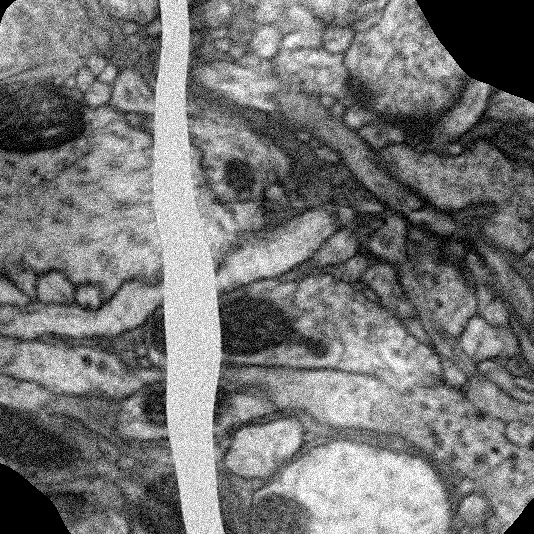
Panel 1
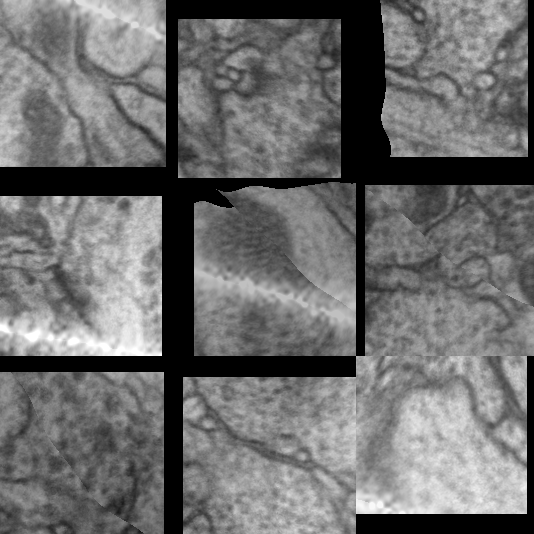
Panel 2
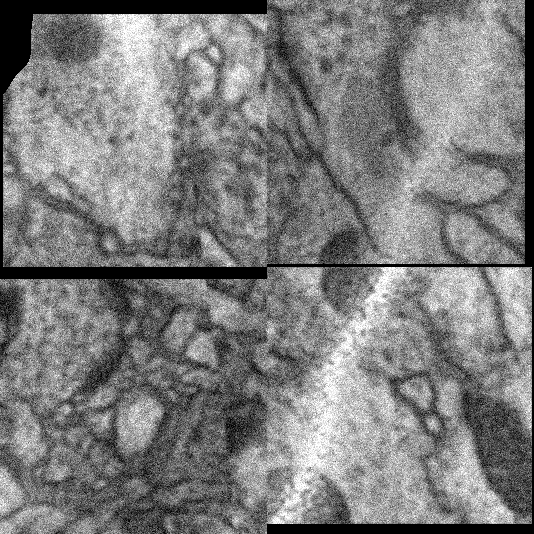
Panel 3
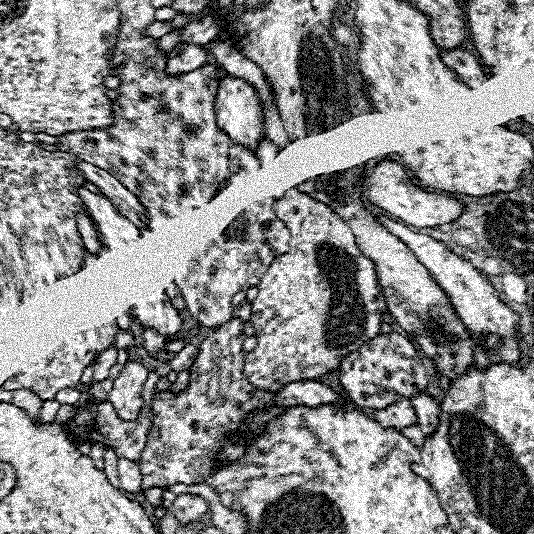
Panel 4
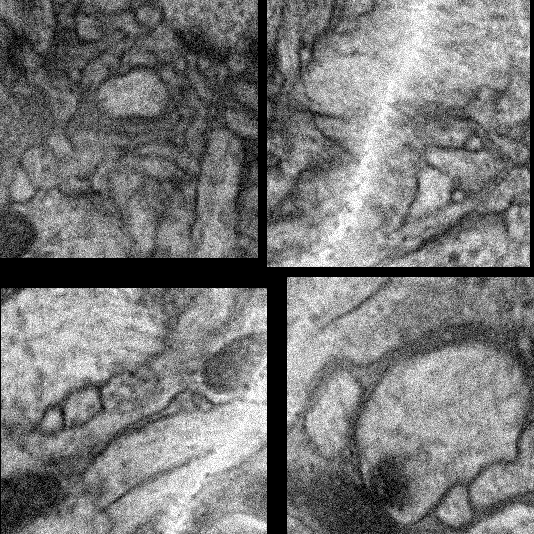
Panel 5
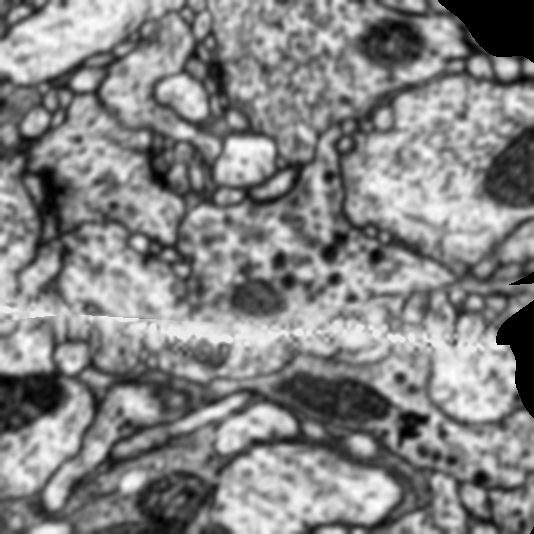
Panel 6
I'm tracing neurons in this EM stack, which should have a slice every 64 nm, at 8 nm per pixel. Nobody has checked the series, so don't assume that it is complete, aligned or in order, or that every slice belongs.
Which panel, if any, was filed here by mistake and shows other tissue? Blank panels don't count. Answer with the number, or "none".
none

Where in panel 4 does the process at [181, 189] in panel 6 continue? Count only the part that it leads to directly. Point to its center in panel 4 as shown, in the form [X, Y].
[185, 360]

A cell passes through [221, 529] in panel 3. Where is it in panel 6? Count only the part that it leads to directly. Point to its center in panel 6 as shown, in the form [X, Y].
[33, 124]

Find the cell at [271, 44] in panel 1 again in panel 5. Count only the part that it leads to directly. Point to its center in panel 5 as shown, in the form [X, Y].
[94, 73]

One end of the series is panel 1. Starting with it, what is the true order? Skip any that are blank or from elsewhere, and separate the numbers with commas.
1, 5, 3, 2, 4, 6

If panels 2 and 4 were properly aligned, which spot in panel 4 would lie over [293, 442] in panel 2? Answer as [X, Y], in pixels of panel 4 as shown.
[2, 118]

